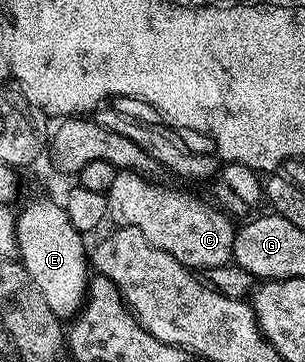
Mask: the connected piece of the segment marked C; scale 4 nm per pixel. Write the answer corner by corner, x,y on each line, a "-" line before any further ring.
119,170
116,180
112,180
112,188
106,194
106,203
110,209
109,217
115,218
118,226
131,226
140,232
156,248
176,256
180,264
190,267
195,272
205,272
217,266
229,263
234,257
234,231
236,229
231,215
218,209
213,201
205,197
197,198
194,194
185,194
182,190
173,190
170,186
161,186
145,174
136,170

